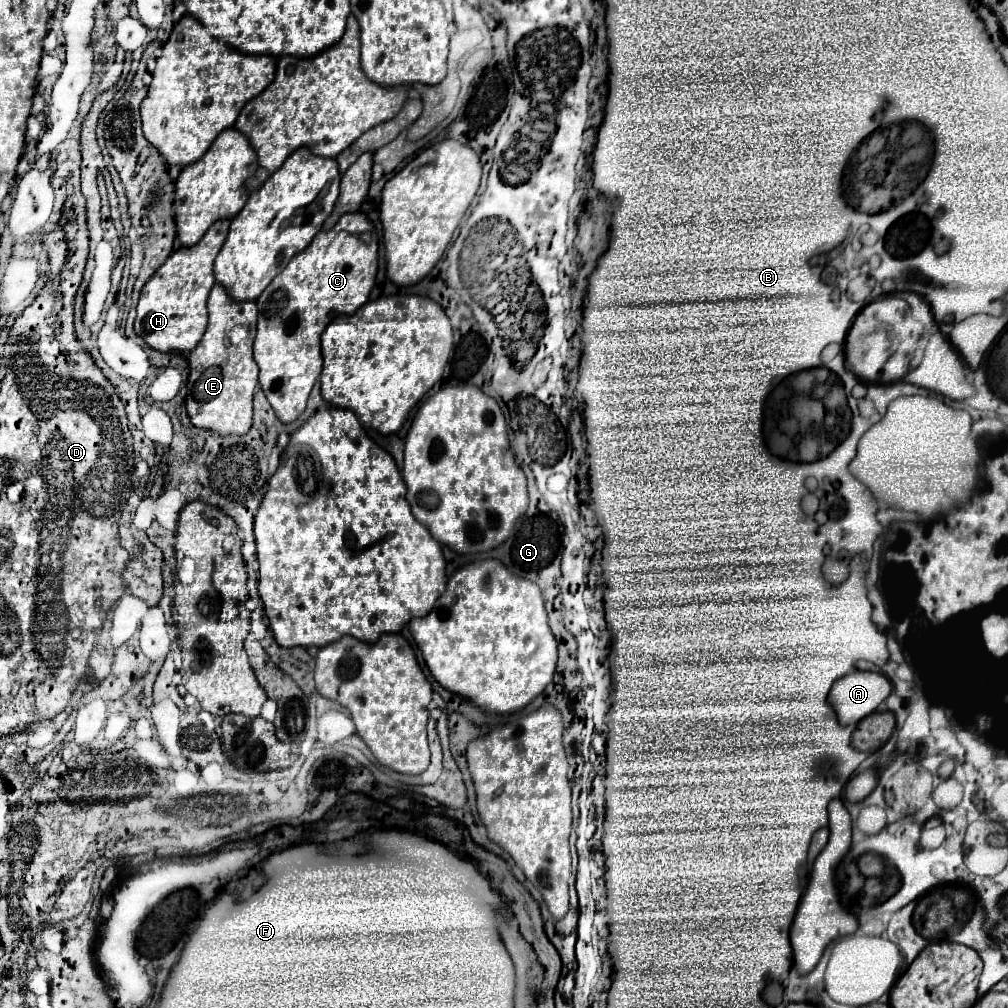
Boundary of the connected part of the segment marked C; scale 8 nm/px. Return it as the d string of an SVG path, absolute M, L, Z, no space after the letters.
M343 214L329 232L317 232L313 242L257 298L259 320L253 358L259 366L259 386L283 424L297 420L305 410L311 388L321 374L321 332L337 314L353 314L369 300L377 274L377 250L379 242L365 214Z

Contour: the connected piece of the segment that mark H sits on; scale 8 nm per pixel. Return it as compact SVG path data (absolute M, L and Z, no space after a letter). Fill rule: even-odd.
M217 220L207 234L203 236L203 240L191 248L181 248L177 252L173 252L167 262L155 272L153 280L149 280L143 290L141 290L141 298L137 304L137 318L135 318L135 334L143 338L143 342L159 352L187 352L193 350L197 346L197 342L203 338L205 328L207 328L207 296L215 284L213 278L213 260L219 254L225 238L227 238L227 230L229 230L229 220Z

